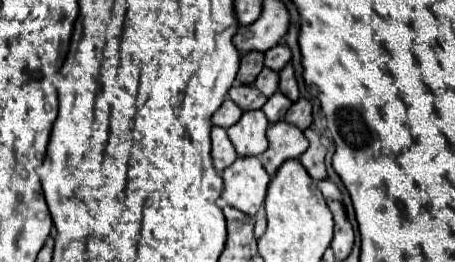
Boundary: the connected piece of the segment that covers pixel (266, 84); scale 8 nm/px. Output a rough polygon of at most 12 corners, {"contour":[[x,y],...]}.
{"contour":[[262,70],[254,86],[270,98],[278,90],[278,74]]}

